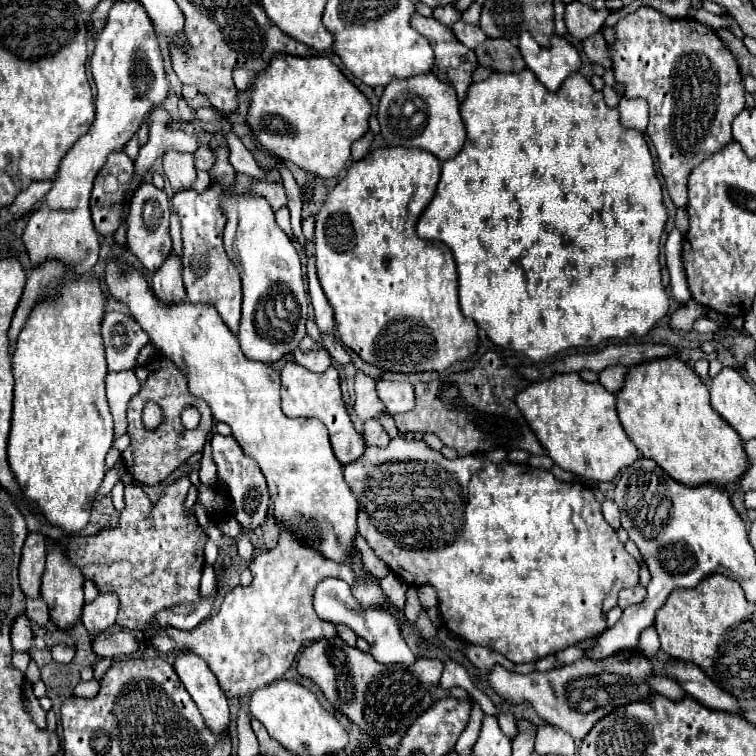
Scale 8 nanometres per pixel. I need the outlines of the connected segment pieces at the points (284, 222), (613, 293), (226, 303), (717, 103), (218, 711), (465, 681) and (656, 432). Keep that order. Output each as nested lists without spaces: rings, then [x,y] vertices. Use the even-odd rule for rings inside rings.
[[[280,208],[280,210],[276,212],[276,222],[278,222],[280,228],[288,234],[288,238],[294,240],[294,234],[292,234],[292,228],[290,228],[290,212],[288,212],[288,208]]]
[[[528,68],[520,74],[496,72],[488,80],[474,82],[470,86],[468,98],[460,104],[460,114],[468,130],[468,140],[456,158],[442,164],[438,190],[420,216],[416,232],[424,240],[440,240],[452,250],[460,276],[460,306],[464,316],[470,316],[496,346],[522,352],[534,362],[540,362],[568,348],[598,346],[600,342],[612,338],[646,336],[654,328],[654,324],[666,316],[670,298],[662,286],[658,262],[660,236],[668,222],[668,210],[662,202],[662,186],[656,178],[652,154],[642,132],[622,126],[620,112],[608,108],[604,104],[602,92],[596,92],[592,84],[578,72],[570,74],[556,94],[546,90]]]
[[[210,184],[204,192],[184,190],[174,194],[172,206],[180,214],[182,222],[182,240],[184,240],[184,286],[188,300],[192,304],[210,304],[218,310],[224,324],[230,328],[232,334],[238,334],[240,324],[240,304],[242,304],[242,288],[240,288],[240,274],[232,260],[226,256],[222,232],[226,226],[226,216],[220,208],[220,198],[224,194],[222,186]]]
[[[642,6],[636,12],[622,18],[616,26],[616,42],[610,48],[614,76],[624,86],[626,98],[644,98],[650,106],[650,120],[646,134],[650,136],[656,152],[660,172],[664,176],[670,198],[676,206],[688,204],[688,176],[706,158],[722,150],[732,142],[730,124],[744,110],[744,84],[742,74],[732,52],[718,38],[716,30],[700,24],[692,18],[670,18],[650,6]]]
[[[184,650],[184,652],[176,654],[172,668],[176,670],[176,674],[182,680],[182,684],[186,686],[186,690],[190,692],[196,706],[200,708],[208,726],[216,734],[222,734],[230,722],[228,704],[226,704],[226,696],[224,696],[216,676],[206,666],[206,662],[198,654]]]
[[[448,660],[446,666],[444,666],[442,680],[440,680],[440,688],[442,688],[442,690],[450,690],[452,686],[462,686],[462,688],[464,688],[466,692],[470,692],[472,698],[476,698],[478,702],[480,702],[482,698],[488,698],[486,694],[482,694],[482,692],[472,684],[472,680],[470,680],[470,676],[468,676],[468,672],[466,672],[464,666],[460,666],[460,664],[454,662],[454,660]]]
[[[662,358],[634,366],[618,398],[620,422],[644,458],[658,462],[684,486],[712,484],[730,488],[748,470],[744,442],[710,406],[708,388],[680,358]]]

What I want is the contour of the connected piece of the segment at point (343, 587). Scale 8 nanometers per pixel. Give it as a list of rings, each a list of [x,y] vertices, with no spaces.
[[[324,578],[322,582],[318,582],[318,586],[314,588],[312,604],[314,604],[314,612],[320,618],[324,618],[328,622],[350,626],[360,638],[370,642],[370,646],[372,646],[370,654],[378,662],[384,662],[384,664],[394,664],[394,662],[410,664],[412,660],[416,660],[412,650],[406,646],[406,642],[402,638],[402,632],[400,632],[400,626],[398,626],[398,620],[392,616],[392,612],[388,608],[384,608],[384,606],[372,606],[372,608],[364,610],[364,606],[354,598],[352,588],[344,580],[340,580],[340,578]]]

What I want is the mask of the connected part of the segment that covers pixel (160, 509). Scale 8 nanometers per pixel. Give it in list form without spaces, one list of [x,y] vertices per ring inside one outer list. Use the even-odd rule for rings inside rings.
[[[180,478],[176,484],[164,488],[156,506],[150,506],[148,496],[141,486],[125,486],[124,498],[126,508],[120,512],[118,528],[104,528],[88,538],[67,538],[66,544],[57,542],[57,546],[68,559],[82,570],[84,576],[96,580],[100,592],[116,592],[120,596],[120,614],[118,624],[122,628],[140,630],[140,622],[150,622],[152,616],[168,606],[180,602],[196,602],[200,600],[200,576],[204,566],[204,544],[206,532],[196,522],[192,514],[186,514],[182,504],[186,498],[186,478]]]

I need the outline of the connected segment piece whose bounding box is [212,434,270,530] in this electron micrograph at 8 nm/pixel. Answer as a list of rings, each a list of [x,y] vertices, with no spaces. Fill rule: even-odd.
[[[212,436],[212,458],[218,468],[218,476],[224,480],[230,490],[230,498],[236,502],[236,520],[246,526],[248,530],[254,530],[264,524],[270,496],[268,496],[268,486],[264,480],[264,474],[254,458],[248,458],[234,436]]]

